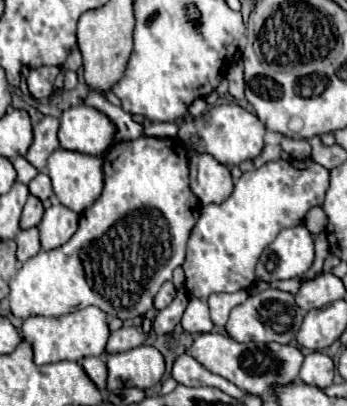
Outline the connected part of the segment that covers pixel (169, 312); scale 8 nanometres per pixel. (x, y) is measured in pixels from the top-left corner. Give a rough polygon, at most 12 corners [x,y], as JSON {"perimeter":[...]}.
{"perimeter":[[177,292],[167,308],[157,312],[153,330],[167,334],[179,324],[189,296]]}

